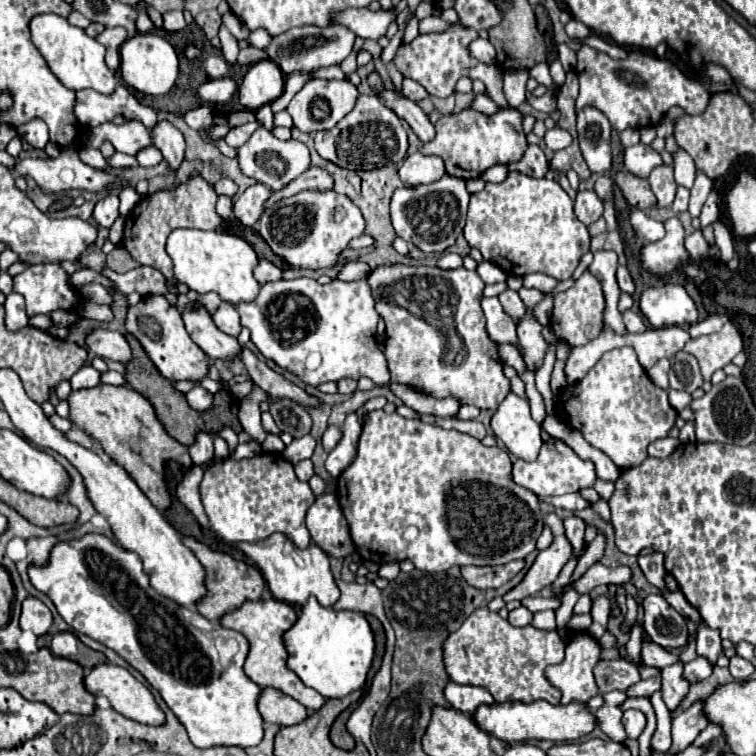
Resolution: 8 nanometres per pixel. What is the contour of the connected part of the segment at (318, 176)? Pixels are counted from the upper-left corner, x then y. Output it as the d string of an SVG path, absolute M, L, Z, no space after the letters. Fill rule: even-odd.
M310 166L308 172L300 174L296 180L292 180L292 184L286 184L284 188L280 188L280 192L272 192L272 196L264 202L264 208L270 208L278 200L294 196L296 192L302 192L302 190L320 190L320 192L324 192L324 190L330 190L330 188L332 188L332 178L328 176L328 172L318 168L318 166Z

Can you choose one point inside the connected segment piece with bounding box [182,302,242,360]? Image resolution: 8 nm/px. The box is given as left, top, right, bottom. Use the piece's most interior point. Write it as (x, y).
(216, 344)

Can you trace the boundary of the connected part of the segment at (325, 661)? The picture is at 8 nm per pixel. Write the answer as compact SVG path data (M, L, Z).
M314 596L298 610L296 624L284 632L284 646L288 648L286 666L324 698L340 698L360 690L374 658L374 636L364 614L324 608Z

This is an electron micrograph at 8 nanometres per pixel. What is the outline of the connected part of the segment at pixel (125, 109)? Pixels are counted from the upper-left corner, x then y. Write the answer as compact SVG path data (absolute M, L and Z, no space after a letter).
M118 85L110 96L104 96L96 90L78 90L76 92L76 104L74 104L74 116L84 128L98 126L106 120L112 120L114 116L126 116L136 118L144 126L156 124L156 110L150 106L142 106L136 96L128 92L128 87Z

